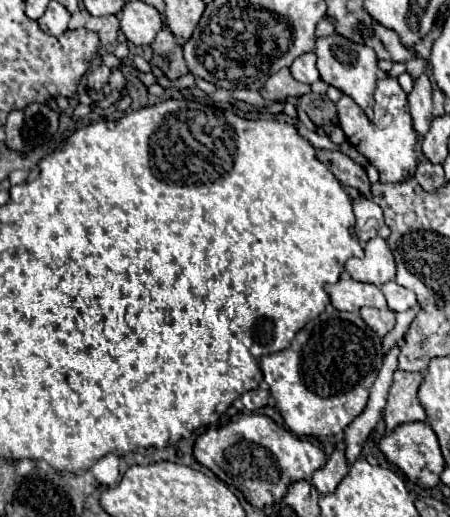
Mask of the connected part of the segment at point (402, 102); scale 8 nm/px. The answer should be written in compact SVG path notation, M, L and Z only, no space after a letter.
M382 76L378 80L376 88L376 104L374 104L374 116L368 118L364 110L346 94L336 102L338 108L338 126L344 130L348 142L368 158L372 166L380 172L382 182L404 182L406 178L414 176L416 170L416 134L408 110L406 94L402 92L396 78Z

